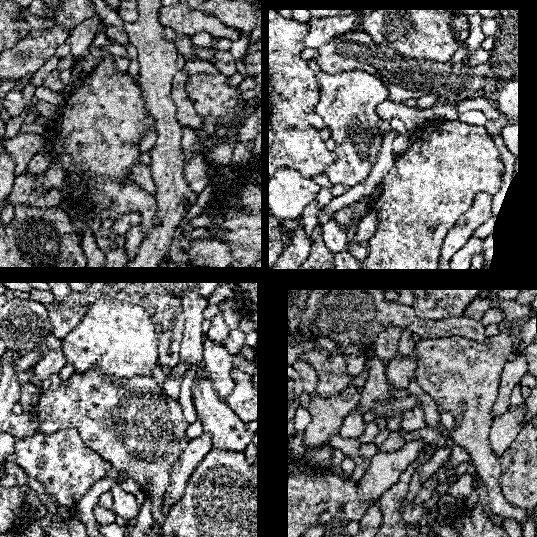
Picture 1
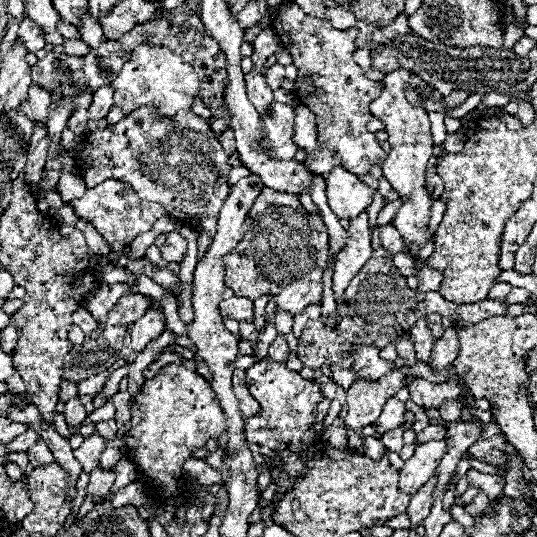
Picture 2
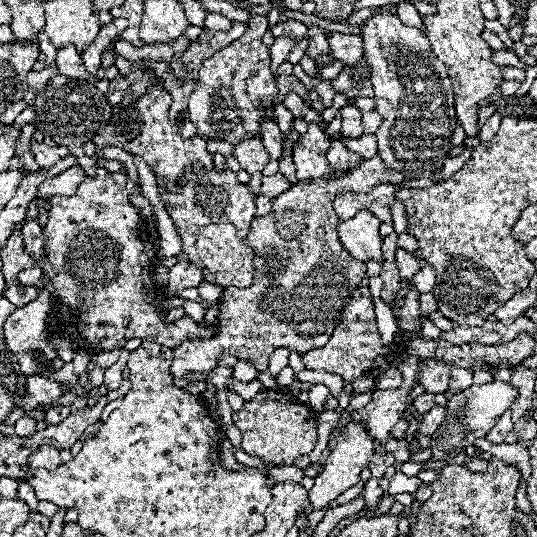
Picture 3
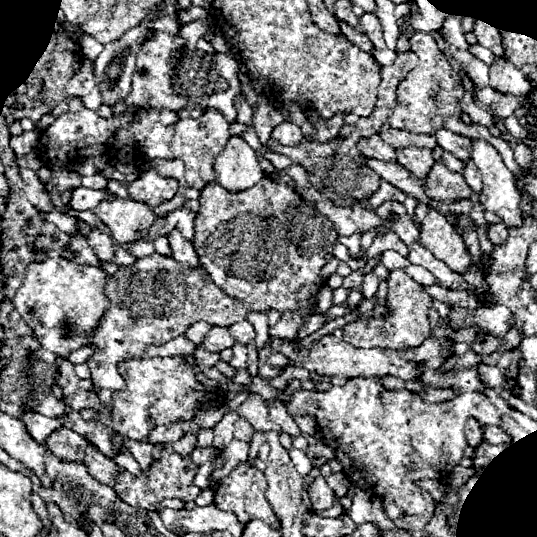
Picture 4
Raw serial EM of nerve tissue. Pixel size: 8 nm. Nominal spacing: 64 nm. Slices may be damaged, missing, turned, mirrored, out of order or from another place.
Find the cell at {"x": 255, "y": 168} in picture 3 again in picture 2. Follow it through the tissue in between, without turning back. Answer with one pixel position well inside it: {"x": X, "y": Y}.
{"x": 258, "y": 93}

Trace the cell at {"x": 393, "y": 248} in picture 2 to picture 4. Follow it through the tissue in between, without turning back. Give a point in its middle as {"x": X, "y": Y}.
{"x": 289, "y": 133}

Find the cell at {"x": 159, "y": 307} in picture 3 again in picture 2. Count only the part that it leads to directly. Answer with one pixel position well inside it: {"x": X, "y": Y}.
{"x": 113, "y": 208}

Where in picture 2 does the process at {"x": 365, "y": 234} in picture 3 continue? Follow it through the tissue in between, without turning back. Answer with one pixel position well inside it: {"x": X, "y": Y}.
{"x": 349, "y": 198}

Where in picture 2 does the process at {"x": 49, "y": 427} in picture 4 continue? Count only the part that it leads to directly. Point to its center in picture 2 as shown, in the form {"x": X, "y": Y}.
{"x": 37, "y": 108}

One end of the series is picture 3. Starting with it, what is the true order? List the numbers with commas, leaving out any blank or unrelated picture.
3, 4, 1, 2

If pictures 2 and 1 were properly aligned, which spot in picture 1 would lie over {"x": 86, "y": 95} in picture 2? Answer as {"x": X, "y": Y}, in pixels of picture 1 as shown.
{"x": 43, "y": 344}

